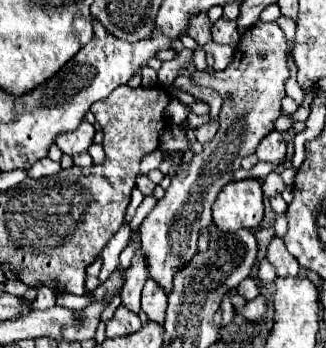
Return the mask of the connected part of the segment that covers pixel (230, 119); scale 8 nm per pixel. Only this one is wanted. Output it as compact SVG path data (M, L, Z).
M255 24L245 32L235 46L233 62L213 76L205 70L193 74L193 82L209 86L223 96L223 108L219 112L219 132L211 142L203 146L201 154L195 154L191 162L171 178L171 186L165 196L155 204L141 224L141 250L147 254L149 276L163 286L169 294L173 286L173 274L183 268L185 262L197 252L197 234L201 228L213 222L211 206L225 184L233 180L233 172L241 168L241 160L255 154L259 140L275 130L275 120L283 114L281 100L285 98L285 80L289 78L287 68L287 42L283 30L271 24Z

